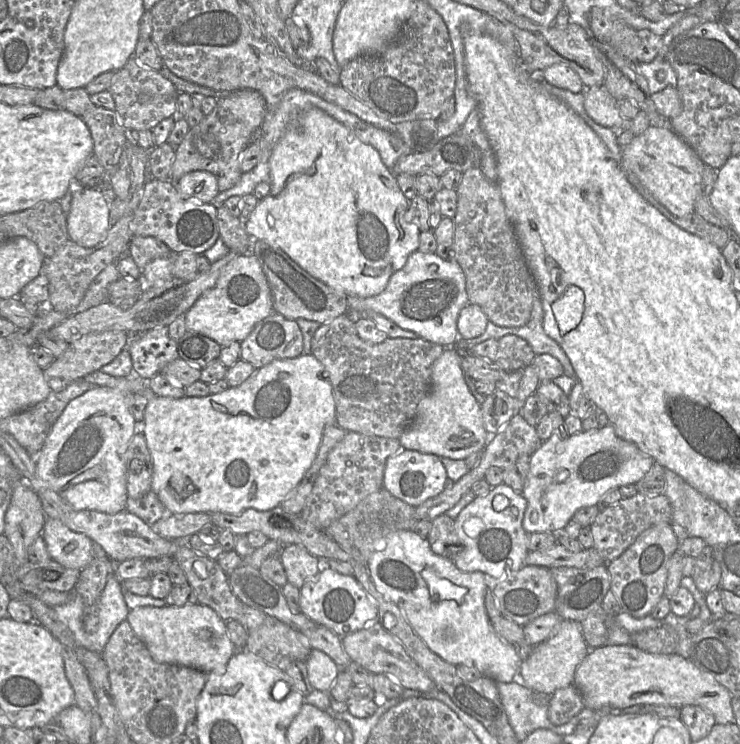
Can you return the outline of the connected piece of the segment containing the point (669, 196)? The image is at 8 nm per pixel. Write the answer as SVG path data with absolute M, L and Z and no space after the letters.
M650 125L622 147L622 169L634 173L655 199L676 217L685 217L695 212L695 201L705 165L671 127Z

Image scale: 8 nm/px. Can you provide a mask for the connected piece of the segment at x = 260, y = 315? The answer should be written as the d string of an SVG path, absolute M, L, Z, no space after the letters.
M243 254L237 255L223 268L215 285L185 313L185 327L224 346L234 340L243 341L258 322L272 313L273 300L266 276L253 254Z

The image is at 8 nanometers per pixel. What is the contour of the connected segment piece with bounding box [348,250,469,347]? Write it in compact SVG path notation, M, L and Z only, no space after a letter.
M419 250L411 253L406 264L392 274L380 294L368 298L348 297L349 309L382 314L399 327L445 347L457 346L457 319L468 303L466 278L457 261L454 258L442 259L436 253L423 253Z

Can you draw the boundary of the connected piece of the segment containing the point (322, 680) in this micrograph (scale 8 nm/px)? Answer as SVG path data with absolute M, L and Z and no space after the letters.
M311 649L305 659L308 679L315 690L329 692L341 668L323 651Z

